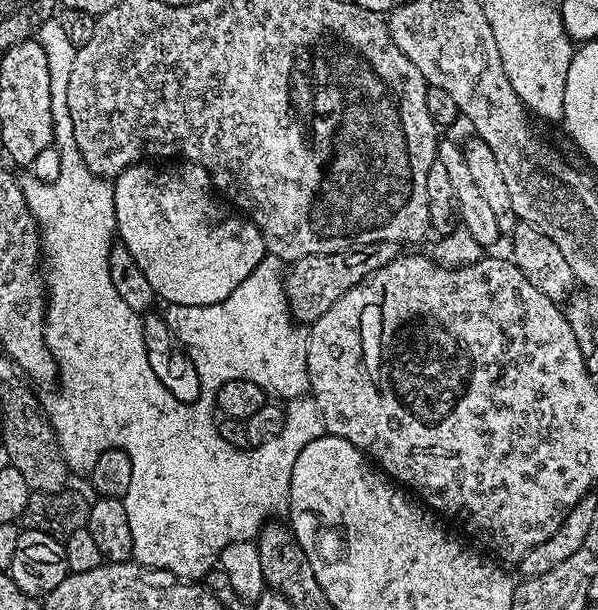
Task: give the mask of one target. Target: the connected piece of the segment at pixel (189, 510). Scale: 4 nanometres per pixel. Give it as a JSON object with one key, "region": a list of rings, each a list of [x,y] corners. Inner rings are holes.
{"region":[[[61,44],[57,54],[62,58],[62,62],[50,65],[49,75],[51,76],[51,112],[53,113],[53,137],[55,139],[55,150],[61,153],[61,175],[54,182],[40,182],[37,178],[24,179],[23,189],[25,191],[25,199],[27,200],[27,208],[35,216],[37,228],[41,231],[41,248],[44,254],[43,266],[44,271],[43,282],[47,287],[47,305],[45,308],[45,347],[52,352],[54,360],[57,362],[57,372],[59,375],[59,387],[61,391],[54,396],[50,402],[47,402],[47,413],[49,422],[53,425],[53,431],[57,437],[57,442],[61,445],[61,451],[65,457],[65,462],[68,464],[70,471],[88,472],[93,469],[95,460],[99,460],[99,456],[108,450],[122,450],[127,452],[127,456],[131,460],[131,488],[127,495],[125,507],[127,508],[127,524],[131,524],[131,540],[133,541],[133,558],[140,562],[143,566],[150,566],[156,570],[169,570],[178,578],[186,580],[201,580],[205,573],[212,566],[218,565],[223,548],[227,548],[227,544],[232,542],[248,542],[256,539],[260,535],[261,529],[265,527],[265,523],[270,521],[274,516],[281,516],[288,511],[289,508],[289,489],[291,488],[291,468],[292,461],[277,462],[277,454],[272,449],[272,445],[253,446],[248,449],[237,449],[232,447],[218,430],[218,423],[213,418],[213,414],[204,406],[204,401],[198,400],[192,404],[188,402],[180,402],[175,396],[171,396],[171,392],[161,383],[159,376],[155,376],[155,372],[149,363],[149,357],[145,351],[143,344],[143,321],[142,315],[138,311],[127,308],[127,304],[123,304],[123,296],[119,296],[119,292],[109,290],[109,294],[105,294],[105,302],[101,302],[101,294],[97,294],[97,266],[93,266],[93,270],[89,270],[89,278],[85,278],[85,274],[81,274],[81,222],[117,222],[115,220],[115,200],[113,199],[113,187],[104,178],[97,177],[92,174],[87,168],[87,164],[83,160],[83,156],[79,152],[79,148],[75,144],[75,136],[73,135],[73,125],[71,124],[71,112],[67,108],[67,80],[71,80],[71,68],[73,67],[74,47],[68,44]]]}

